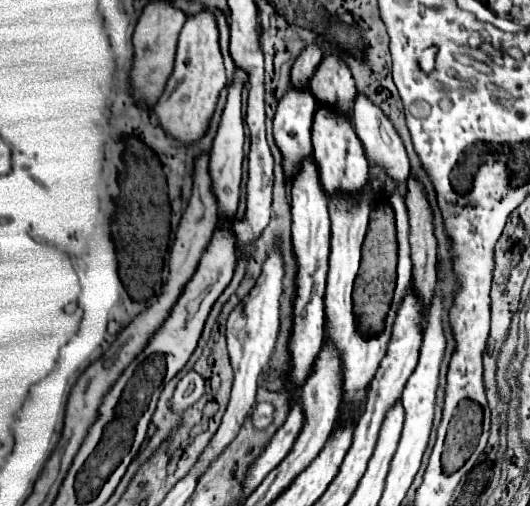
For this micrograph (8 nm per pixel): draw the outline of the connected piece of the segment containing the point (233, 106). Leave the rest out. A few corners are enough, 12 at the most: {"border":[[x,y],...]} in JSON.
{"border":[[235,70],[211,148],[209,170],[227,226],[239,204],[243,162],[241,92]]}

